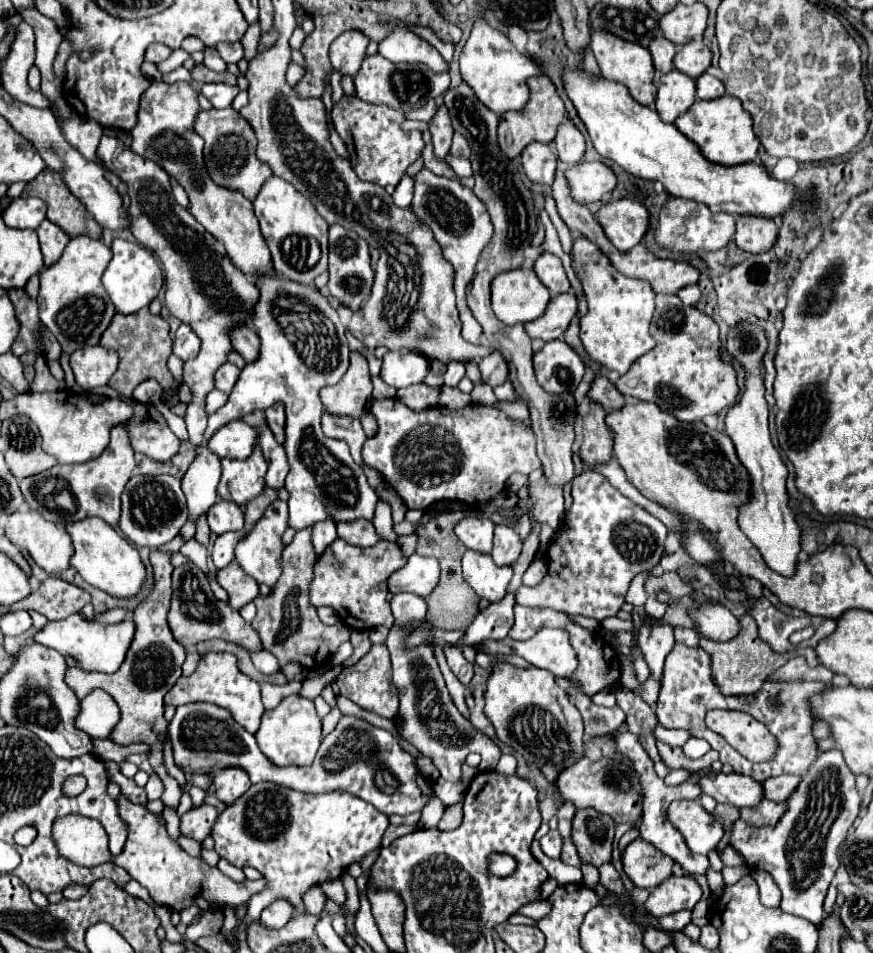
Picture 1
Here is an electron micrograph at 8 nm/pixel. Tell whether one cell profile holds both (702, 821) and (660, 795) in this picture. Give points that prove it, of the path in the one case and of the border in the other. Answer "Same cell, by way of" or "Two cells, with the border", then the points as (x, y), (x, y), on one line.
Two cells, with the border (698, 800), (676, 800), (666, 810), (666, 816), (669, 818), (669, 821), (681, 832), (687, 844)

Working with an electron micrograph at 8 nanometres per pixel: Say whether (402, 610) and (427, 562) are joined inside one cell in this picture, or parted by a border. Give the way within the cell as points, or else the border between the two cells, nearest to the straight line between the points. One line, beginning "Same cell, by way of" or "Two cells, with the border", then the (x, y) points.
Two cells, with the border (394, 596), (396, 596), (396, 594), (399, 593), (414, 593), (414, 596), (425, 598)

